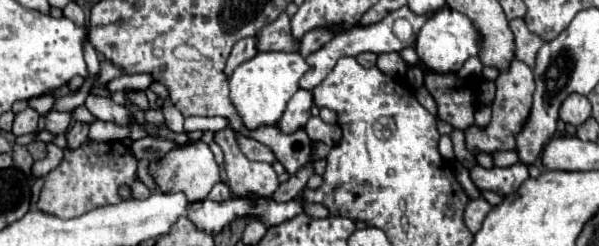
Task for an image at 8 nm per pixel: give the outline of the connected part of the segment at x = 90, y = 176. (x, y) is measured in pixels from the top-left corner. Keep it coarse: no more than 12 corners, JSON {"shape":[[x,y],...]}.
{"shape":[[83,143],[43,177],[37,209],[61,219],[119,203],[137,181],[129,147]]}

